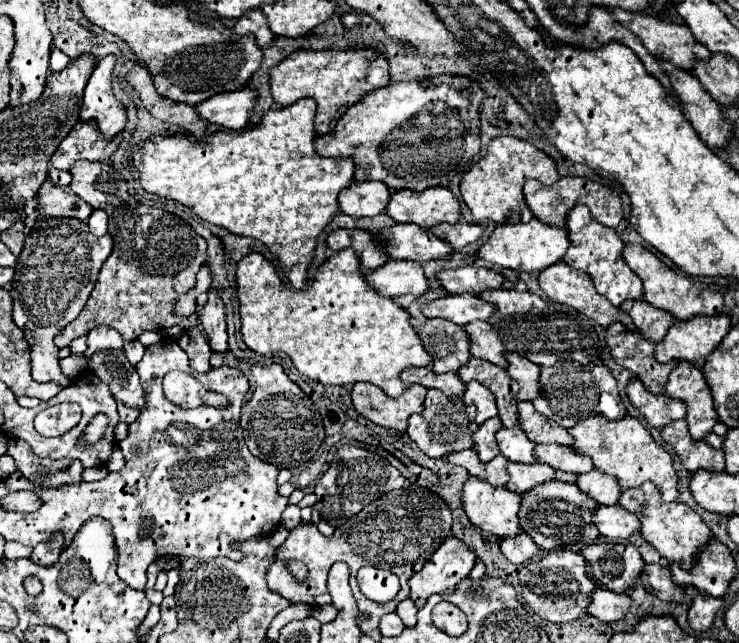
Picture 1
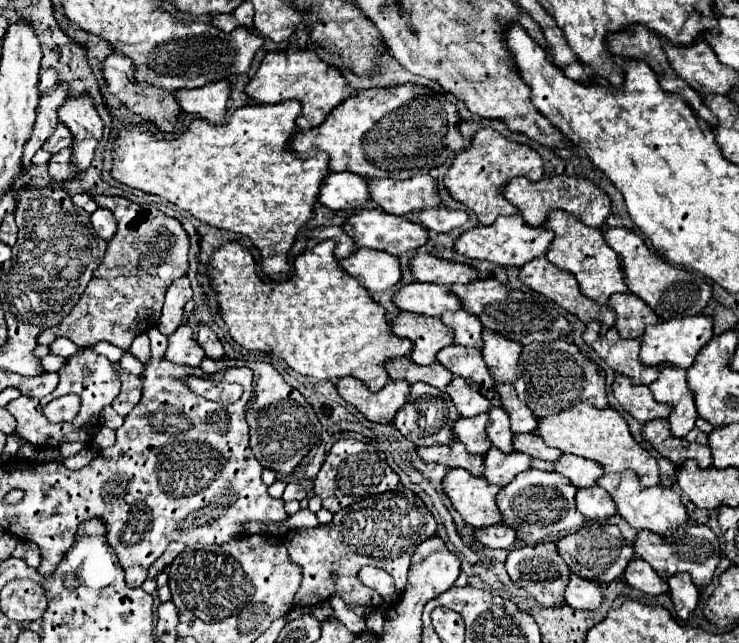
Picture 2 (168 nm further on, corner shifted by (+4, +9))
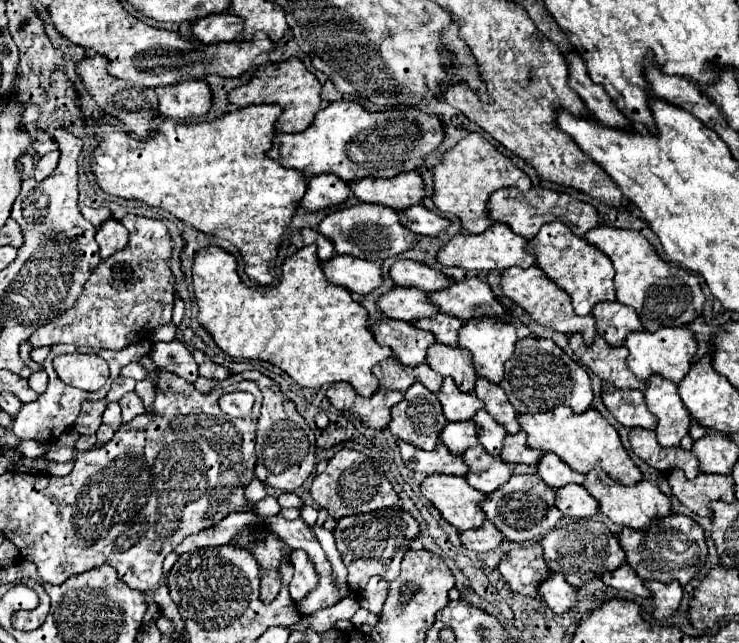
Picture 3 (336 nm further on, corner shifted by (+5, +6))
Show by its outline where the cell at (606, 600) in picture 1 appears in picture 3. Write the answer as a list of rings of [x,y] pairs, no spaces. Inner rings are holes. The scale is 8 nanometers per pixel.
[[[551,574],[539,586],[539,594],[555,614],[563,614],[563,612],[575,608],[577,600],[579,600],[577,590],[571,584],[567,584],[567,580],[559,574]]]

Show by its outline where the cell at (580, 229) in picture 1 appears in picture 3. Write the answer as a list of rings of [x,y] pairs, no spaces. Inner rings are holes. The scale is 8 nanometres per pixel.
[[[549,222],[541,226],[541,230],[529,240],[527,250],[535,254],[537,266],[557,282],[559,288],[563,288],[573,302],[573,308],[579,316],[591,314],[593,306],[603,300],[615,300],[615,288],[613,288],[613,264],[607,254],[599,252],[599,248],[593,248],[585,238],[575,236],[567,224],[561,222]]]

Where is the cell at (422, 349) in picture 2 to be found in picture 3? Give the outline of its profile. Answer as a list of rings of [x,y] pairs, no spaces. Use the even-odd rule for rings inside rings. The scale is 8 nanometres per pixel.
[[[383,318],[371,324],[371,332],[381,346],[389,346],[401,364],[419,366],[427,358],[427,350],[435,344],[435,336],[429,330],[421,330],[411,322]]]

